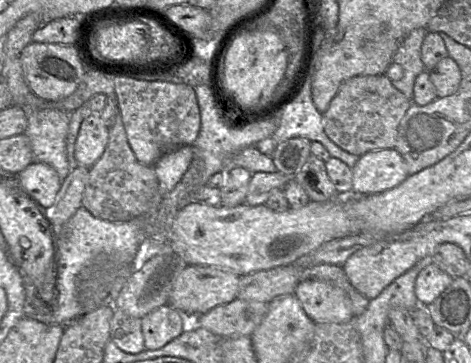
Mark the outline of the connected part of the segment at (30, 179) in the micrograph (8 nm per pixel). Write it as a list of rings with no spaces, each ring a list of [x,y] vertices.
[[[33,161],[17,174],[18,186],[44,209],[50,210],[55,203],[61,179],[48,164]]]

